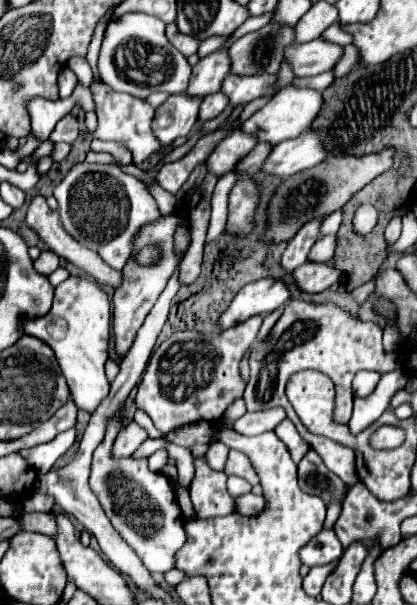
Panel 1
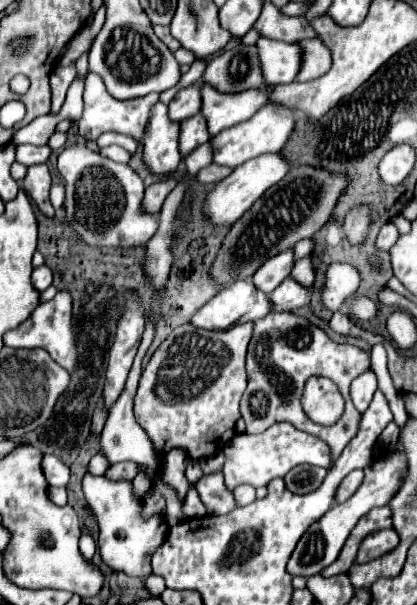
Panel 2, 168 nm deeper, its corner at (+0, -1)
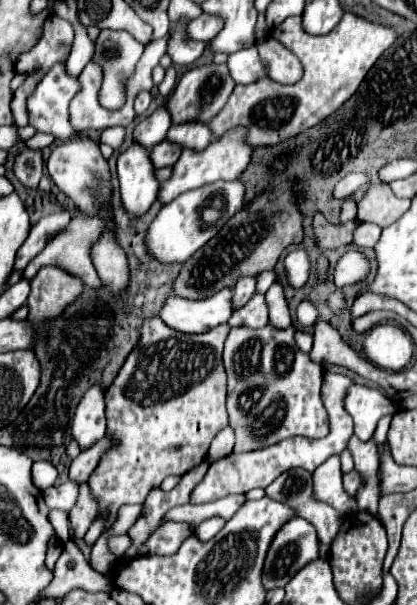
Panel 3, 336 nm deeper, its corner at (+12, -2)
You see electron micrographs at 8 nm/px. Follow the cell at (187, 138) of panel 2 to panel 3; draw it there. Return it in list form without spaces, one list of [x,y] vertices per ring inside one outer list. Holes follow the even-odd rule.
[[[164,139],[160,145],[152,147],[152,161],[158,169],[168,167],[168,165],[174,165],[178,161],[180,153],[182,153],[182,147],[178,143],[172,143],[172,141]]]

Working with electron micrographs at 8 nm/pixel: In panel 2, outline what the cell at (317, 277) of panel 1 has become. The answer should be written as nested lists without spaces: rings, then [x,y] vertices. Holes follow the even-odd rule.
[[[284,280],[284,284],[280,284],[280,288],[276,288],[268,300],[272,304],[272,312],[294,312],[296,308],[308,306],[310,304],[310,290],[302,288],[298,282]]]

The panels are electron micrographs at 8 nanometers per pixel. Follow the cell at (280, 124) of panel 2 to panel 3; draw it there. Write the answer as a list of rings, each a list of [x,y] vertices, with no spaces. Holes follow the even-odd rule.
[[[238,125],[238,127],[230,129],[218,141],[212,141],[204,151],[184,149],[178,163],[174,165],[172,177],[166,183],[162,183],[162,189],[160,189],[158,197],[160,197],[162,203],[170,203],[180,193],[196,189],[200,185],[214,183],[214,181],[220,181],[220,179],[232,181],[232,179],[240,177],[242,171],[248,167],[248,163],[252,161],[252,153],[254,153],[254,147],[248,143],[248,129],[244,125]]]

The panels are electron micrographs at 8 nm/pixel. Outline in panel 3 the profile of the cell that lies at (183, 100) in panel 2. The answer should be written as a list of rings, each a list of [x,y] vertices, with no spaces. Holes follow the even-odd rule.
[[[160,105],[152,115],[146,117],[146,121],[142,121],[134,129],[132,139],[142,143],[144,147],[154,147],[166,139],[166,133],[170,127],[172,127],[172,115],[168,113],[166,105]]]

